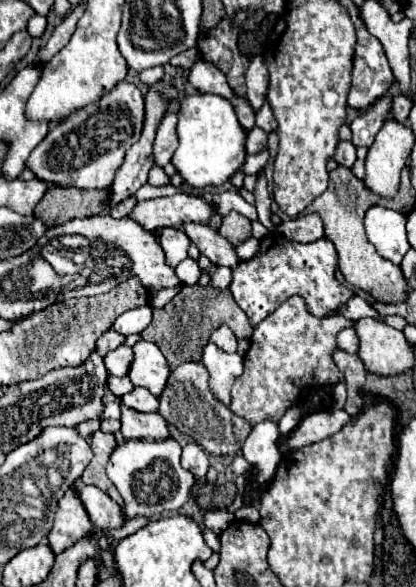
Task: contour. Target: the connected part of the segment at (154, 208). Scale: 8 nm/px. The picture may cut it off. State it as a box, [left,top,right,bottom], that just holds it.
[131,192,215,230]

